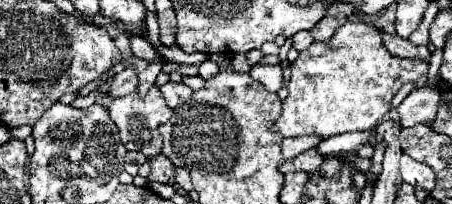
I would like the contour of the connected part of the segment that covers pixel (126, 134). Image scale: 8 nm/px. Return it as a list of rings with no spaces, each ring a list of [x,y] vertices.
[[[153,86],[149,88],[149,92],[145,96],[137,96],[137,92],[123,96],[123,98],[115,98],[109,104],[109,116],[111,120],[117,124],[119,128],[119,136],[121,136],[121,144],[127,150],[139,150],[143,152],[147,158],[155,156],[155,152],[161,152],[161,136],[157,126],[167,122],[171,118],[173,110],[167,108],[163,96],[159,96],[159,90]]]

